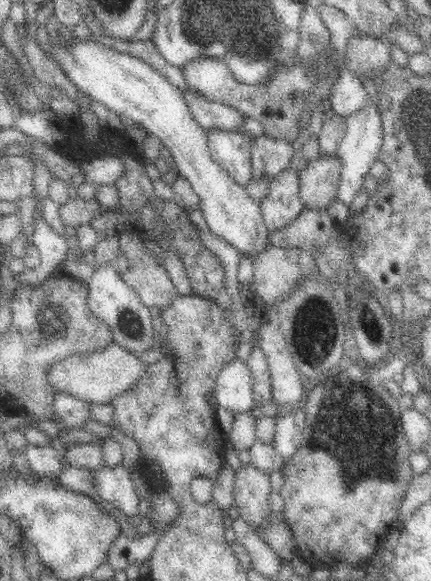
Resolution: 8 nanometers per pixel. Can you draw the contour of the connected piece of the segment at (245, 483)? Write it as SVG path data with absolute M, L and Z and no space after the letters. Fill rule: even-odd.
M251 462L244 463L236 472L233 481L233 505L239 510L240 518L244 519L251 527L262 526L266 523L266 516L270 512L268 496L271 492L270 475Z

